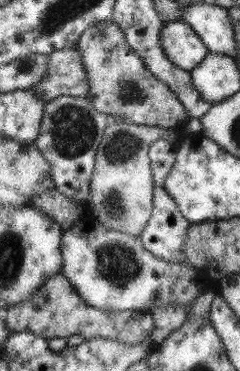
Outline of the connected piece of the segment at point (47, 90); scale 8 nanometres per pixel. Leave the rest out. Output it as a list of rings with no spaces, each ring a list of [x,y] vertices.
[[[75,48],[47,54],[47,70],[39,82],[32,84],[31,93],[44,104],[61,96],[85,98],[87,74],[81,65],[81,55]]]

